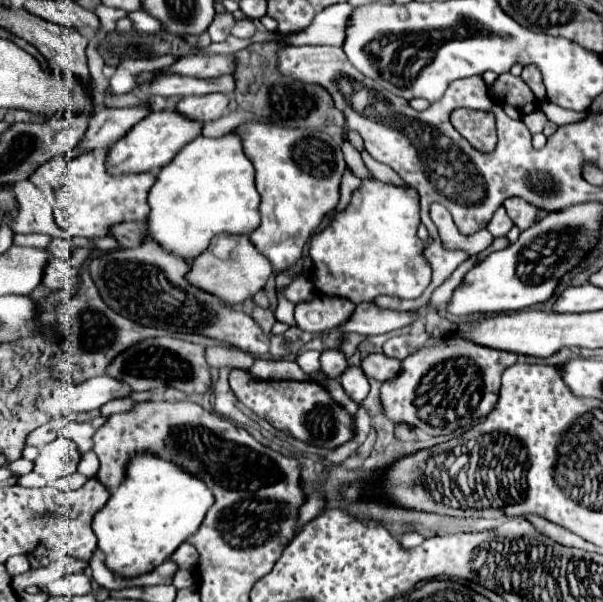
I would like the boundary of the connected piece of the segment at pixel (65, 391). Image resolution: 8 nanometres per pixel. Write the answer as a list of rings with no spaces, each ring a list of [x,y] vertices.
[[[97,376],[83,384],[77,384],[75,388],[57,388],[43,404],[41,408],[51,414],[53,418],[61,416],[65,410],[73,412],[89,412],[95,408],[101,408],[105,402],[115,398],[131,396],[133,388],[129,388],[123,382],[117,382],[111,376]]]

